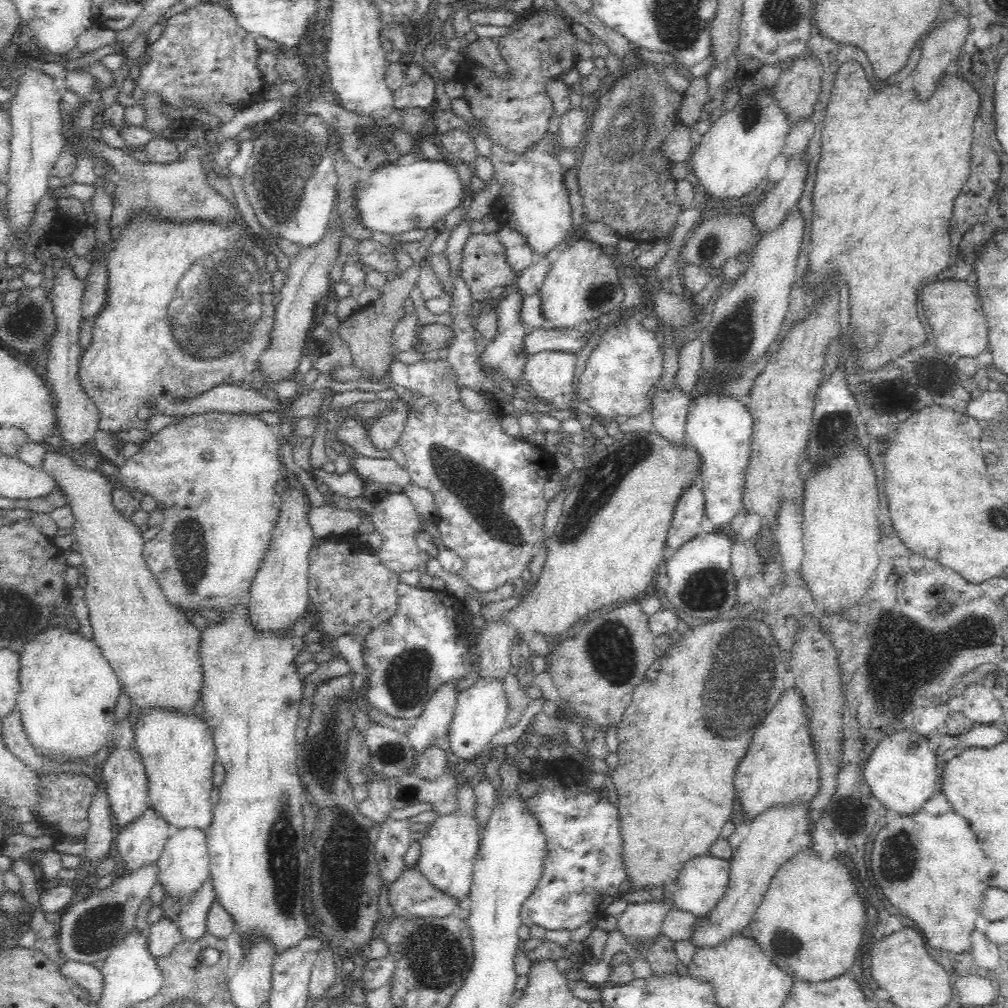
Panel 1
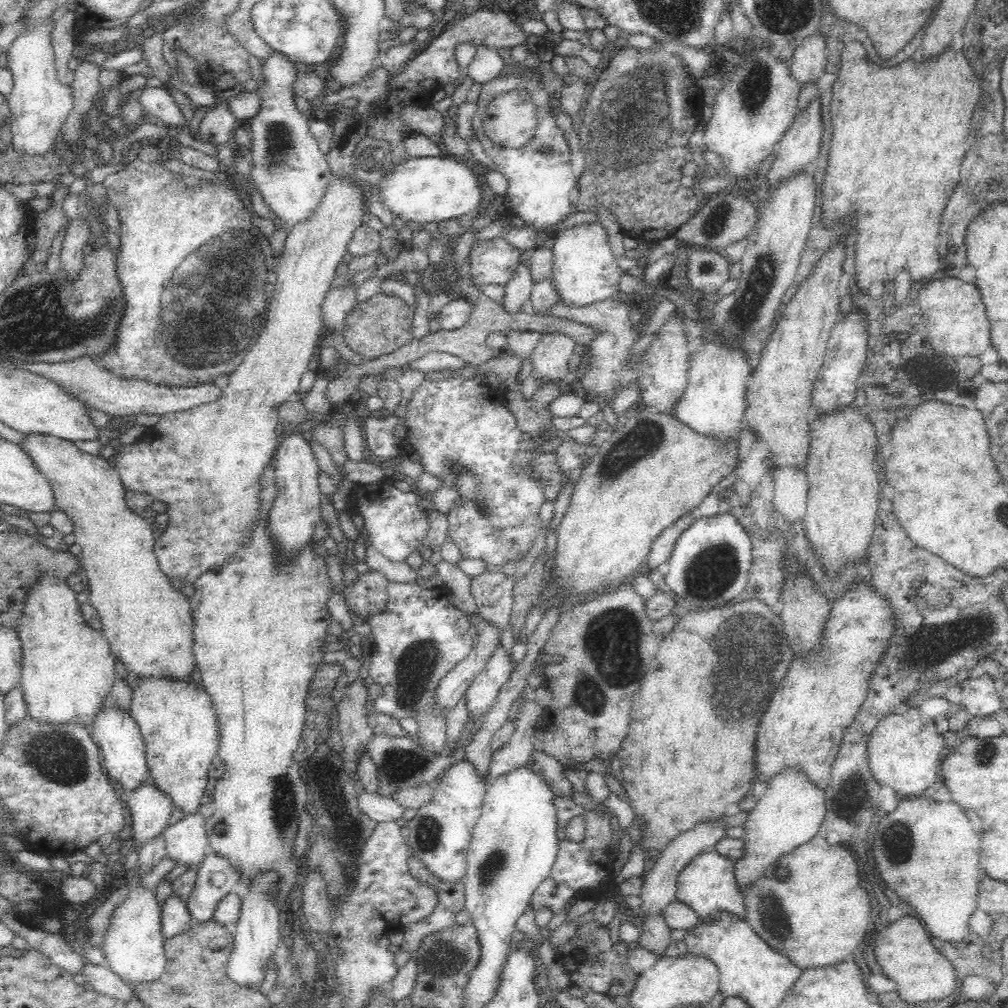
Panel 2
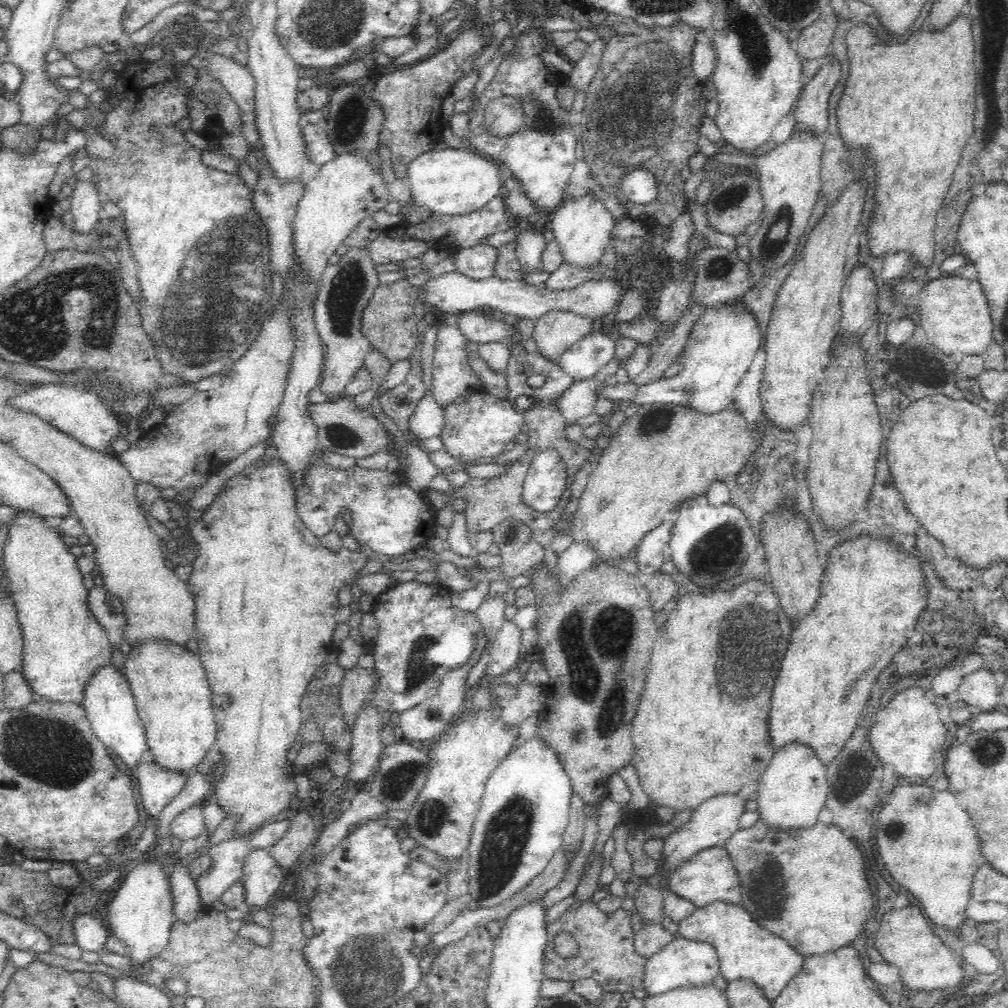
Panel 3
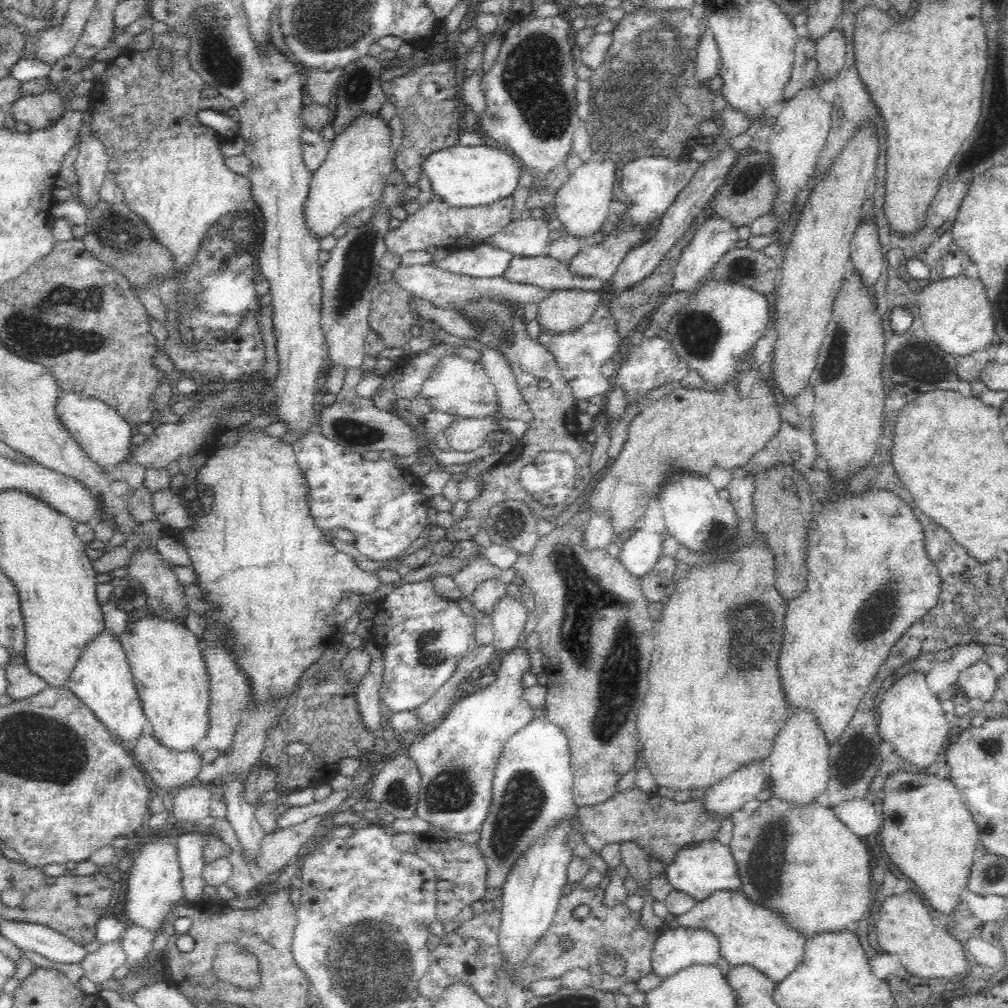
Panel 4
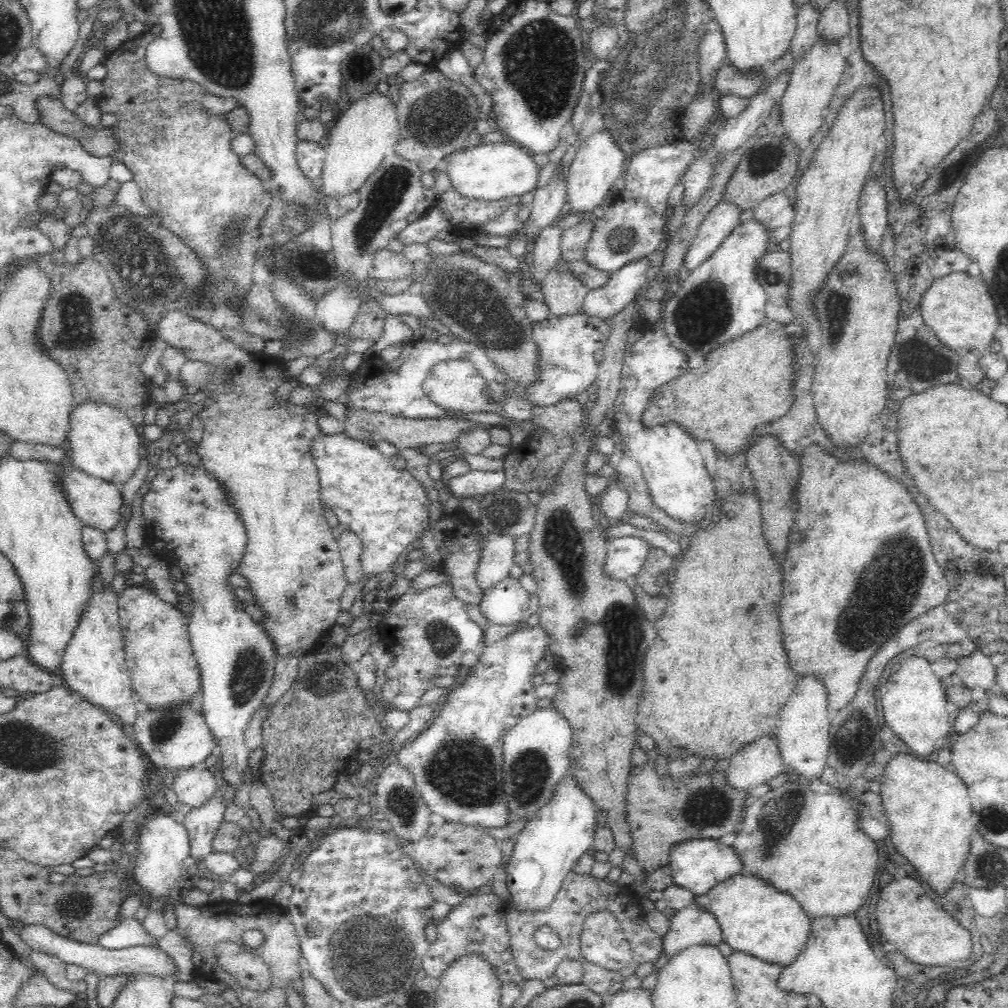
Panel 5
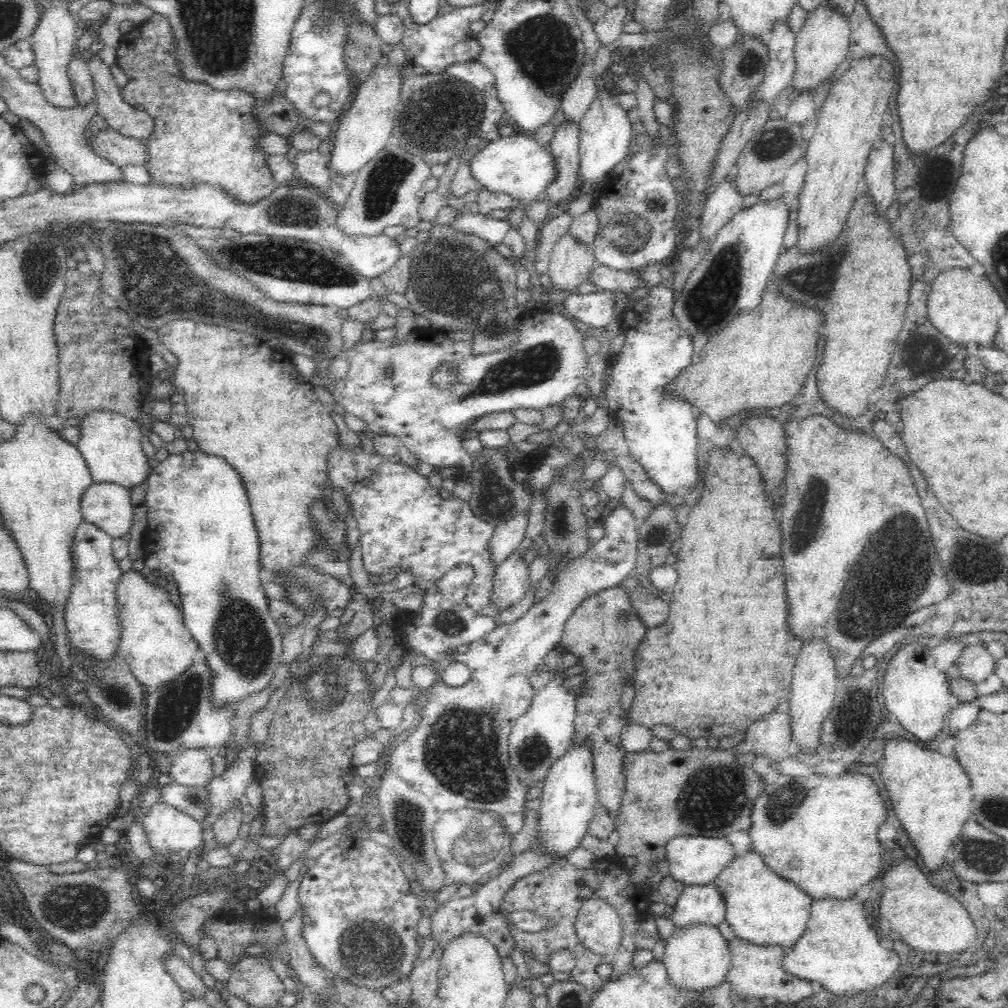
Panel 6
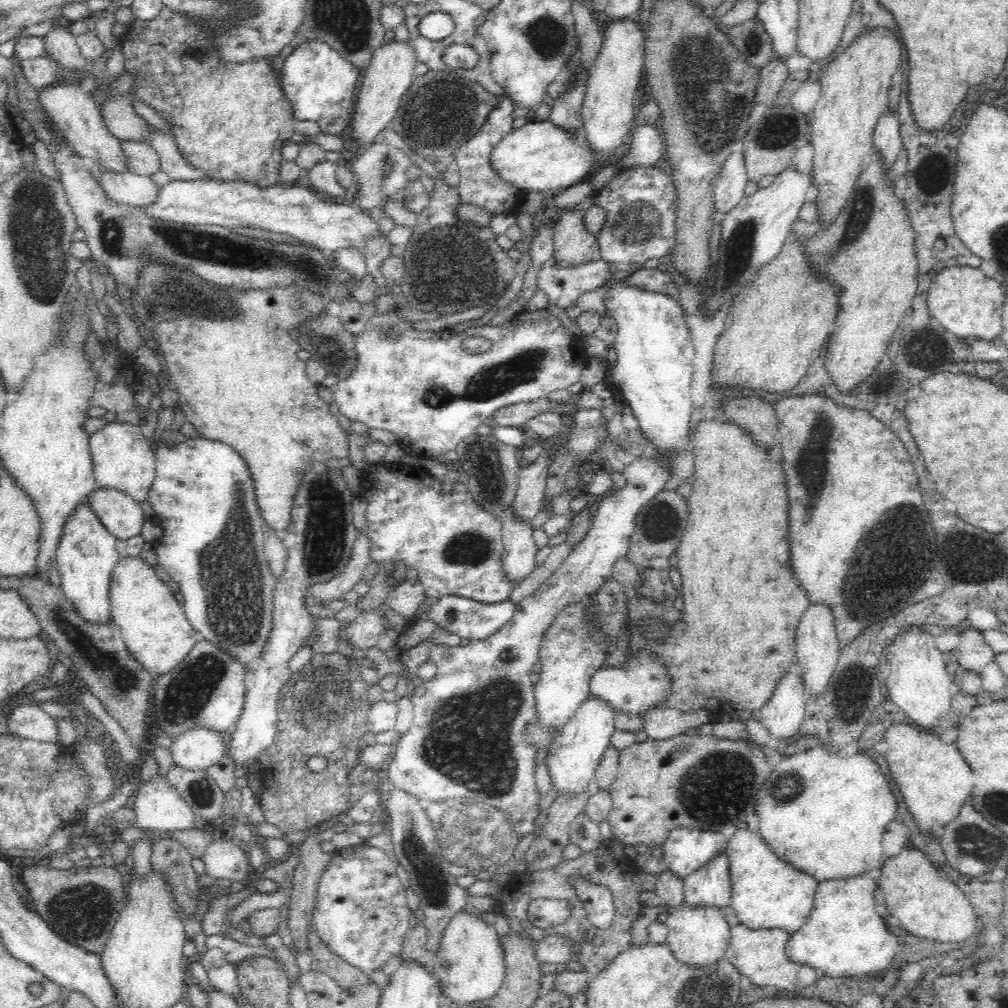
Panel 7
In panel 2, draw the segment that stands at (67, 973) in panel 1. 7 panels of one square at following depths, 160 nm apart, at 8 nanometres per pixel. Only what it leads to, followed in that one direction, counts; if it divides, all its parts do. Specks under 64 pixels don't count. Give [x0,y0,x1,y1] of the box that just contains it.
[82,960,135,1002]

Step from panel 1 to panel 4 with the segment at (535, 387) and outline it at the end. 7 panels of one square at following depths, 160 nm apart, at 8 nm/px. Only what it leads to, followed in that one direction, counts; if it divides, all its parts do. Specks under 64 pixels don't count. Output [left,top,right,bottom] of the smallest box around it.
[538,289,601,331]

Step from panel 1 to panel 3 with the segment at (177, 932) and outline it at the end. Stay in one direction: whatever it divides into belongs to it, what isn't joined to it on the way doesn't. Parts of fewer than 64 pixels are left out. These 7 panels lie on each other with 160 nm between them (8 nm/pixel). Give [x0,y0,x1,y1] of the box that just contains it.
[170,861,203,922]

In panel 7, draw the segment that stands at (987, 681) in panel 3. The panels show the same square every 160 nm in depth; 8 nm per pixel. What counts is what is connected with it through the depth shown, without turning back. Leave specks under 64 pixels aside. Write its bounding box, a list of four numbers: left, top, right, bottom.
[952,628,994,672]

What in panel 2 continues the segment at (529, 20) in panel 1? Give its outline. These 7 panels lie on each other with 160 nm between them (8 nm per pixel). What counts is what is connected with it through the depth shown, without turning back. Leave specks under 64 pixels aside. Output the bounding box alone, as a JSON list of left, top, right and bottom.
[485,89,535,148]

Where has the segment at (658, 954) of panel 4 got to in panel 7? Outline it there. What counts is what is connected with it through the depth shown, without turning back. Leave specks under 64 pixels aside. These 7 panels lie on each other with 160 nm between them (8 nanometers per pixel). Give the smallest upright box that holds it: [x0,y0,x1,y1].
[684,845,733,906]

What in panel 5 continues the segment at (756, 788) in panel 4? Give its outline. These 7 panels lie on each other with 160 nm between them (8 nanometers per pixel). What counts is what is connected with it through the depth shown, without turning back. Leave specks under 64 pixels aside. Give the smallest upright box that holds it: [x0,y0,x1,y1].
[728,734,788,789]

